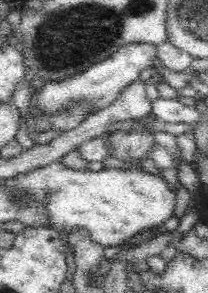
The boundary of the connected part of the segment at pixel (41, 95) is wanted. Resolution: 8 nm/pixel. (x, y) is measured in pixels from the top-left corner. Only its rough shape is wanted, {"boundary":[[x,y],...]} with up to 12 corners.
{"boundary":[[132,41],[68,80],[39,84],[44,115],[80,97],[104,109],[154,66],[157,48]]}

